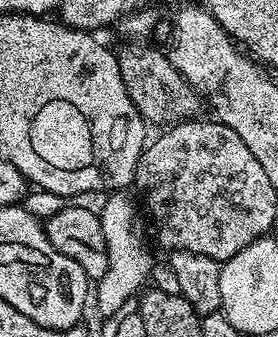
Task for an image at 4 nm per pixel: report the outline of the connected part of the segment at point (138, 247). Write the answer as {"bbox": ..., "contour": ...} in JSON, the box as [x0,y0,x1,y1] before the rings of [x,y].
{"bbox":[96,190,156,317],"contour":[[[126,190],[109,193],[103,199],[106,201],[98,212],[100,230],[104,230],[104,246],[108,248],[108,270],[104,270],[104,278],[96,282],[98,312],[102,316],[117,317],[127,307],[125,304],[129,302],[130,296],[137,297],[147,287],[150,271],[156,263],[156,257],[146,245],[146,232],[142,229],[141,218],[138,217],[139,205],[134,205],[130,194]]]}

